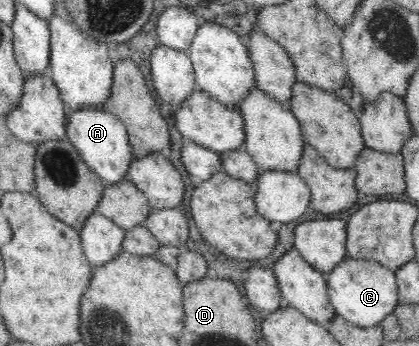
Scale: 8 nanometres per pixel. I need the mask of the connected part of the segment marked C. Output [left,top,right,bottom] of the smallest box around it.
[324,257,400,328]

